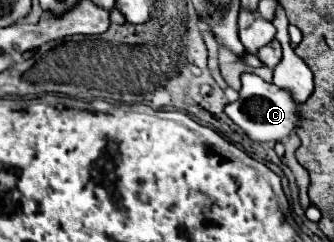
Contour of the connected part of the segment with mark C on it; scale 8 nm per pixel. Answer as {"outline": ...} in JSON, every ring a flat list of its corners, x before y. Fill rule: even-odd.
{"outline":[[241,74,241,90,235,102,225,106,225,114,253,140,253,142,287,142,291,134,297,132,303,116,301,102,297,102,287,88,277,88,275,84,265,82,257,74]]}

